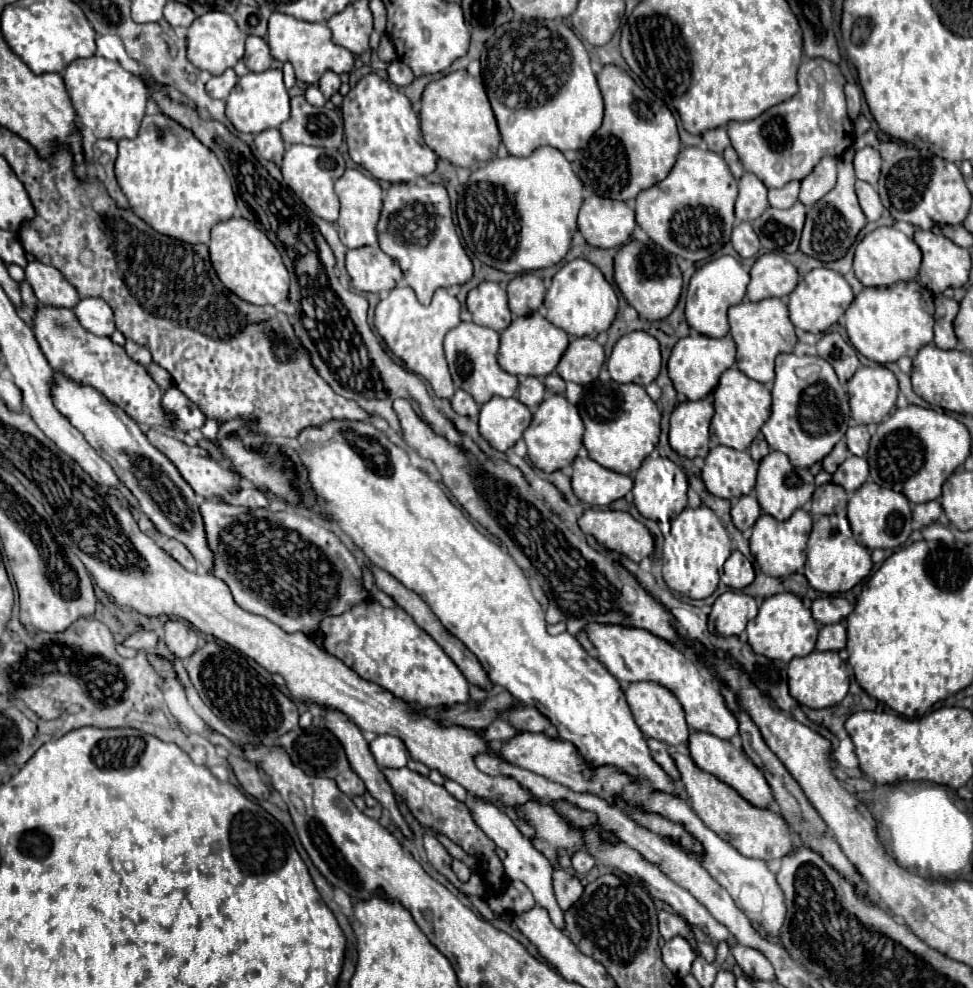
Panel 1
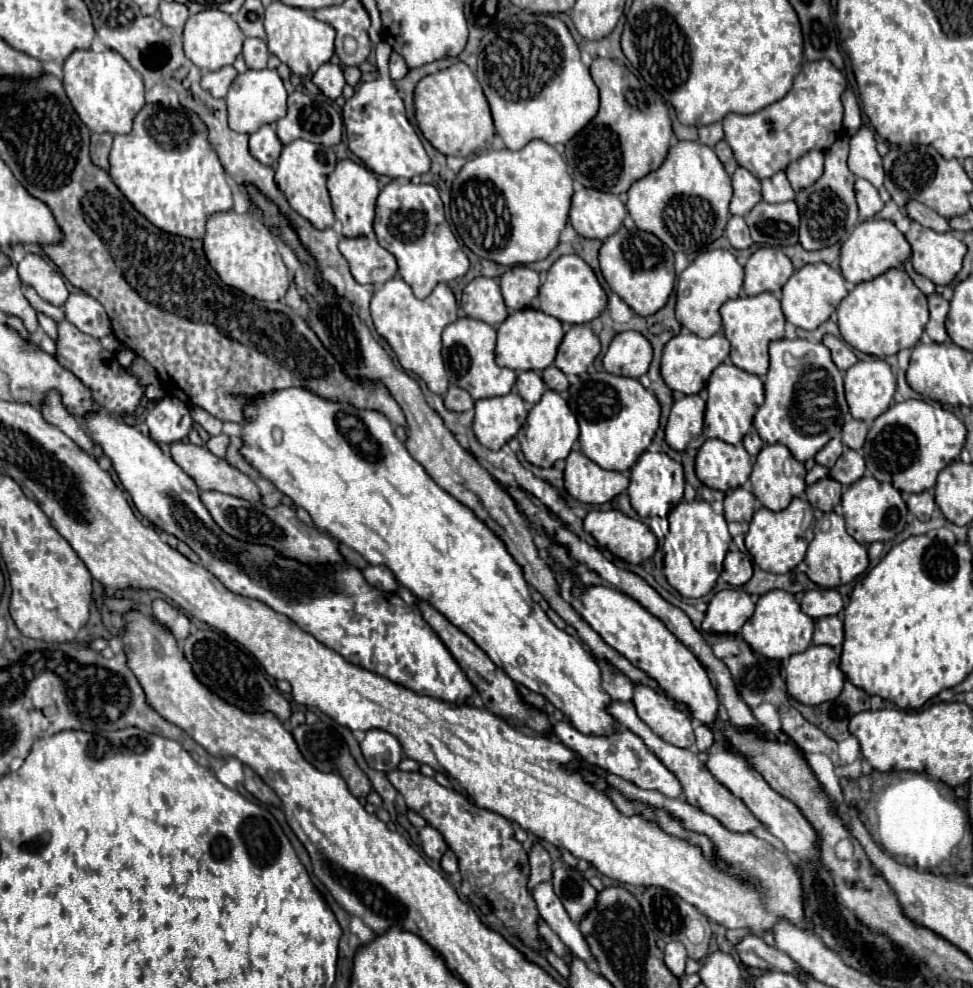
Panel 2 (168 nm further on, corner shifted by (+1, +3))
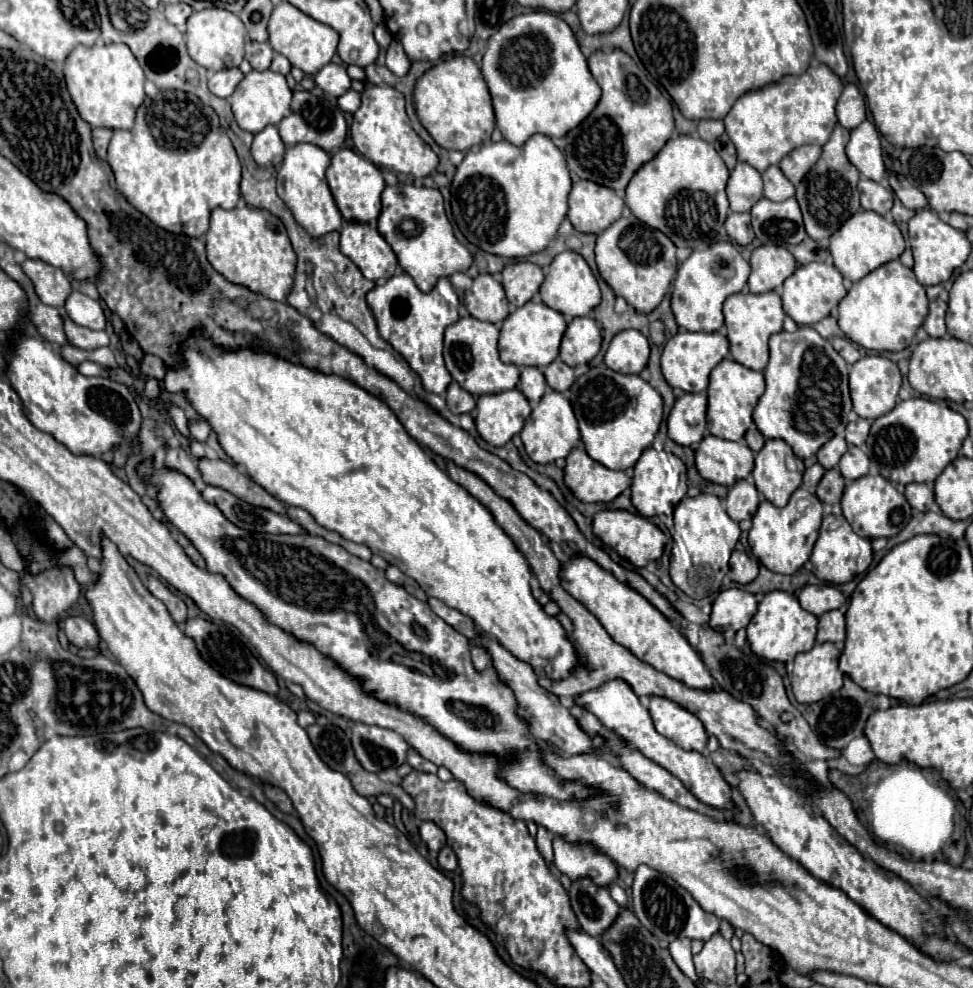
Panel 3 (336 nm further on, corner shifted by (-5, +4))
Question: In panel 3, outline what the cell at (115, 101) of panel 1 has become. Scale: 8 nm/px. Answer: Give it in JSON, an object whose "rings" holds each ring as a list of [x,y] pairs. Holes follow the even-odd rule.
{"rings":[[[78,45],[66,59],[64,65],[66,87],[74,105],[80,111],[80,117],[90,123],[90,127],[108,127],[108,129],[132,129],[136,109],[144,103],[144,71],[132,55],[130,47],[120,45]]]}

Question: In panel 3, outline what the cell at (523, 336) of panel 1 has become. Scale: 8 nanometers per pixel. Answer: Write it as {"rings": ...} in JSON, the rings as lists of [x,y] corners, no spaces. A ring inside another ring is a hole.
{"rings":[[[528,301],[524,307],[518,307],[514,313],[510,313],[502,325],[500,341],[498,341],[500,359],[504,363],[512,363],[518,367],[522,367],[522,365],[548,367],[558,357],[558,349],[560,349],[564,331],[566,331],[566,321],[558,311],[550,309],[544,303]]]}

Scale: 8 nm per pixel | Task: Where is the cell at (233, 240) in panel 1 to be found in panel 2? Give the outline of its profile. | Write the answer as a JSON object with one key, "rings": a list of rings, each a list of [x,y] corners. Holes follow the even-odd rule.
{"rings":[[[234,210],[212,214],[206,222],[204,254],[224,284],[256,300],[282,300],[290,286],[274,234],[252,214],[236,214]]]}

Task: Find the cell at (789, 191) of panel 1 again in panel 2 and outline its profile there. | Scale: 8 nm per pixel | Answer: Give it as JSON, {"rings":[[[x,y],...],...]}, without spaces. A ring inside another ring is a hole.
{"rings":[[[776,172],[770,178],[762,180],[762,198],[766,202],[786,202],[794,200],[794,190],[790,188],[790,182],[786,180],[784,172]]]}

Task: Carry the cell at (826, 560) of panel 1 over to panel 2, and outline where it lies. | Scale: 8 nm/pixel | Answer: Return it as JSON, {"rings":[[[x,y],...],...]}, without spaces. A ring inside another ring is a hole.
{"rings":[[[828,512],[816,520],[814,526],[814,540],[808,544],[806,552],[806,574],[812,582],[822,588],[836,588],[842,584],[852,582],[868,568],[868,550],[864,544],[858,544],[844,528],[844,518],[836,512]]]}

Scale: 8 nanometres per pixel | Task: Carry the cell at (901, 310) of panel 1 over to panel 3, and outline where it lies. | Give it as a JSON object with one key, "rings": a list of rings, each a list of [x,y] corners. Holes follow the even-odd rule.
{"rings":[[[898,259],[874,269],[864,279],[856,281],[848,295],[838,305],[838,325],[848,339],[872,351],[904,351],[916,329],[928,317],[926,289],[914,277],[914,271]]]}

